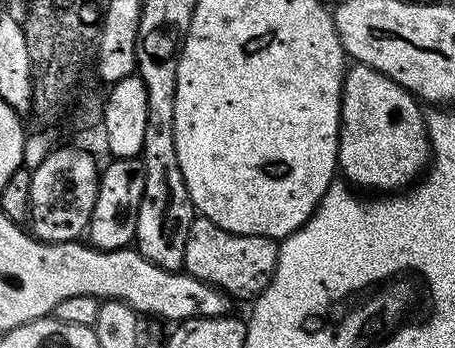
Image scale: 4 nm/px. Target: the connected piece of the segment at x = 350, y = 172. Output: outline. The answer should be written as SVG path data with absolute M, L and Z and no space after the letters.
M358 64L348 69L343 76L339 117L339 170L352 187L364 186L367 190L375 190L371 192L399 192L410 187L426 171L431 157L431 144L427 141L424 111L419 109L421 106L415 95L389 80L389 76Z

